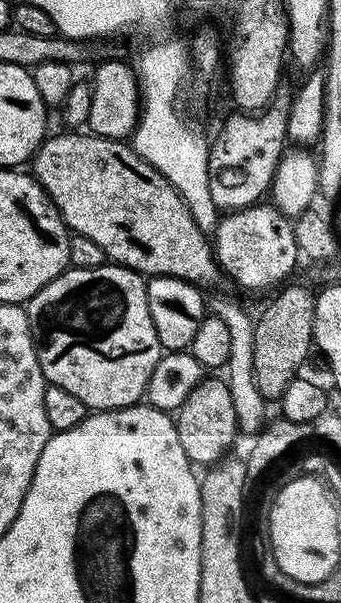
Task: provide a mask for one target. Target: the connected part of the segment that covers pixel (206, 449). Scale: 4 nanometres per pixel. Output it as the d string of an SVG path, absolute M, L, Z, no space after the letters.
M203 378L196 390L192 390L192 394L188 394L188 398L184 398L178 407L176 423L180 446L184 446L184 454L190 459L191 465L209 466L223 459L233 449L230 447L233 446L234 439L240 436L236 406L232 406L232 394L225 379Z

